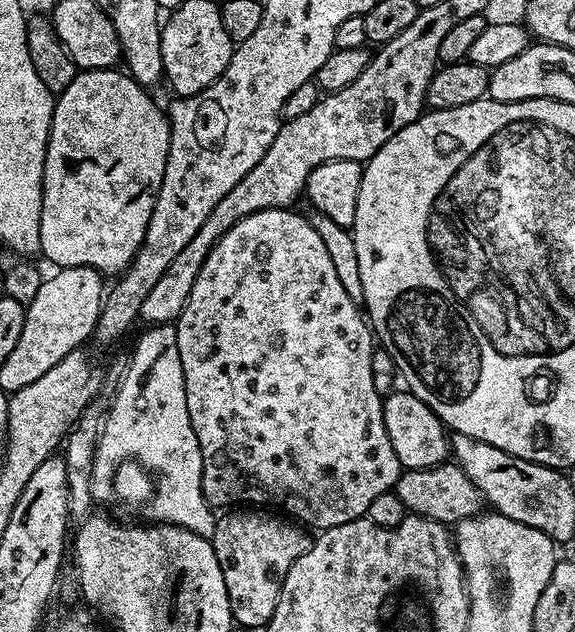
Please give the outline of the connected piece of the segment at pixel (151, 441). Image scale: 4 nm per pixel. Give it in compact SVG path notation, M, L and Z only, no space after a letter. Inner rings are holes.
M156 324L146 331L135 344L135 353L129 356L127 373L114 389L115 401L106 409L95 463L103 466L116 460L148 468L155 479L155 497L133 501L132 510L144 512L148 521L176 524L210 538L217 516L203 499L201 450L197 434L193 434L193 422L189 422L175 324Z

